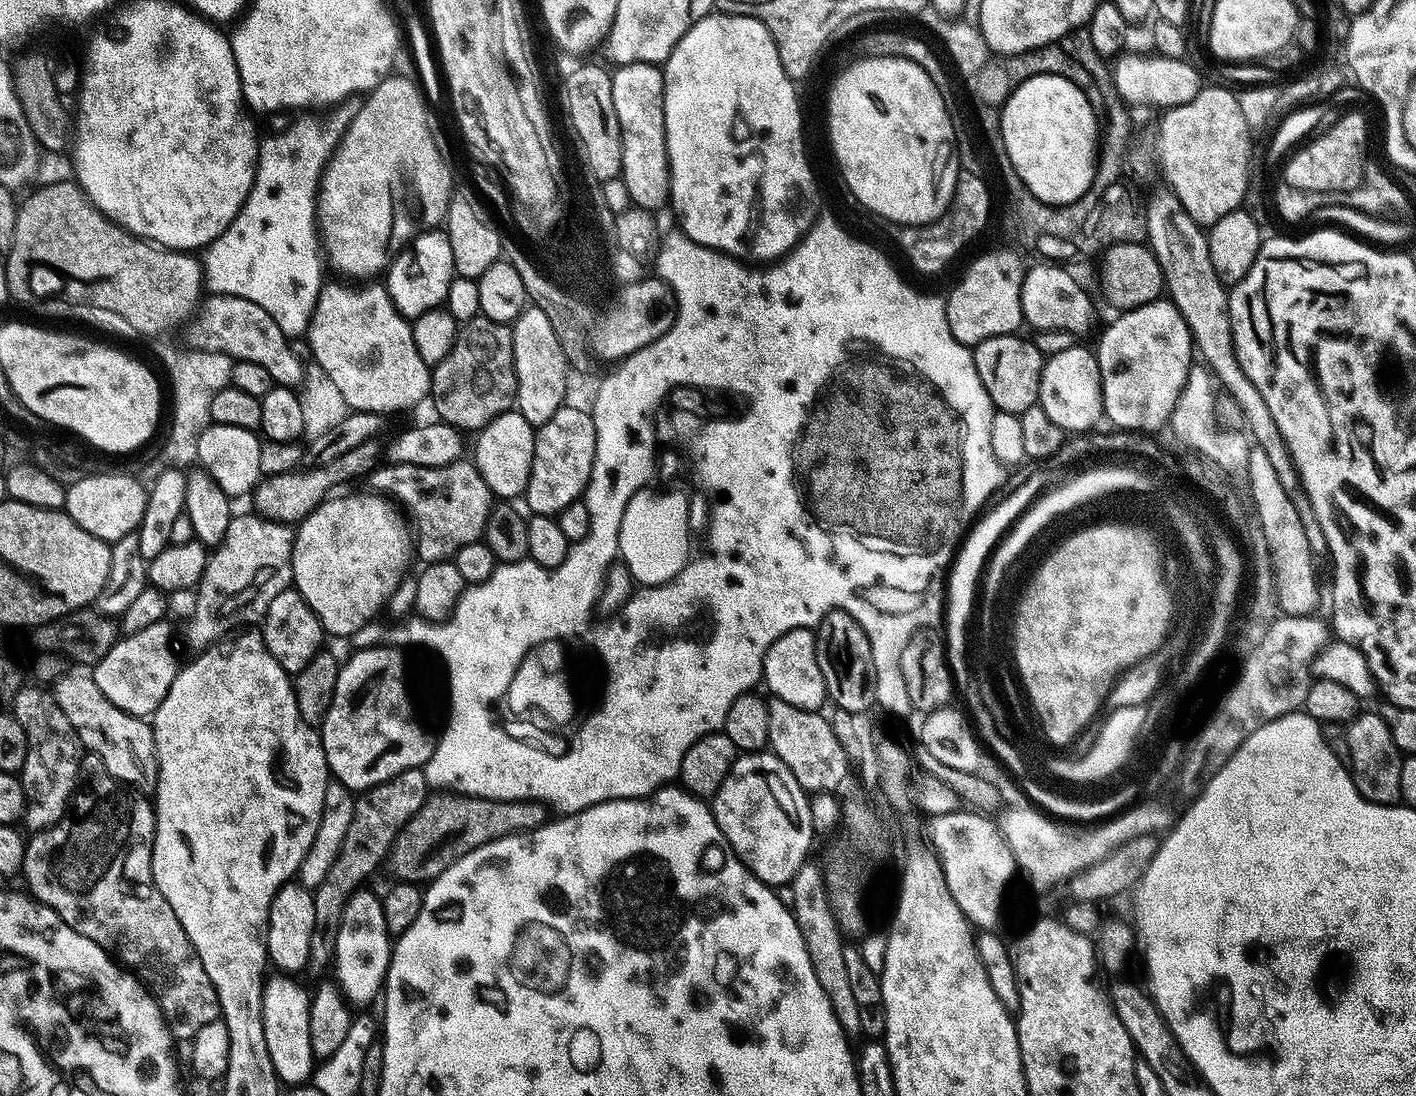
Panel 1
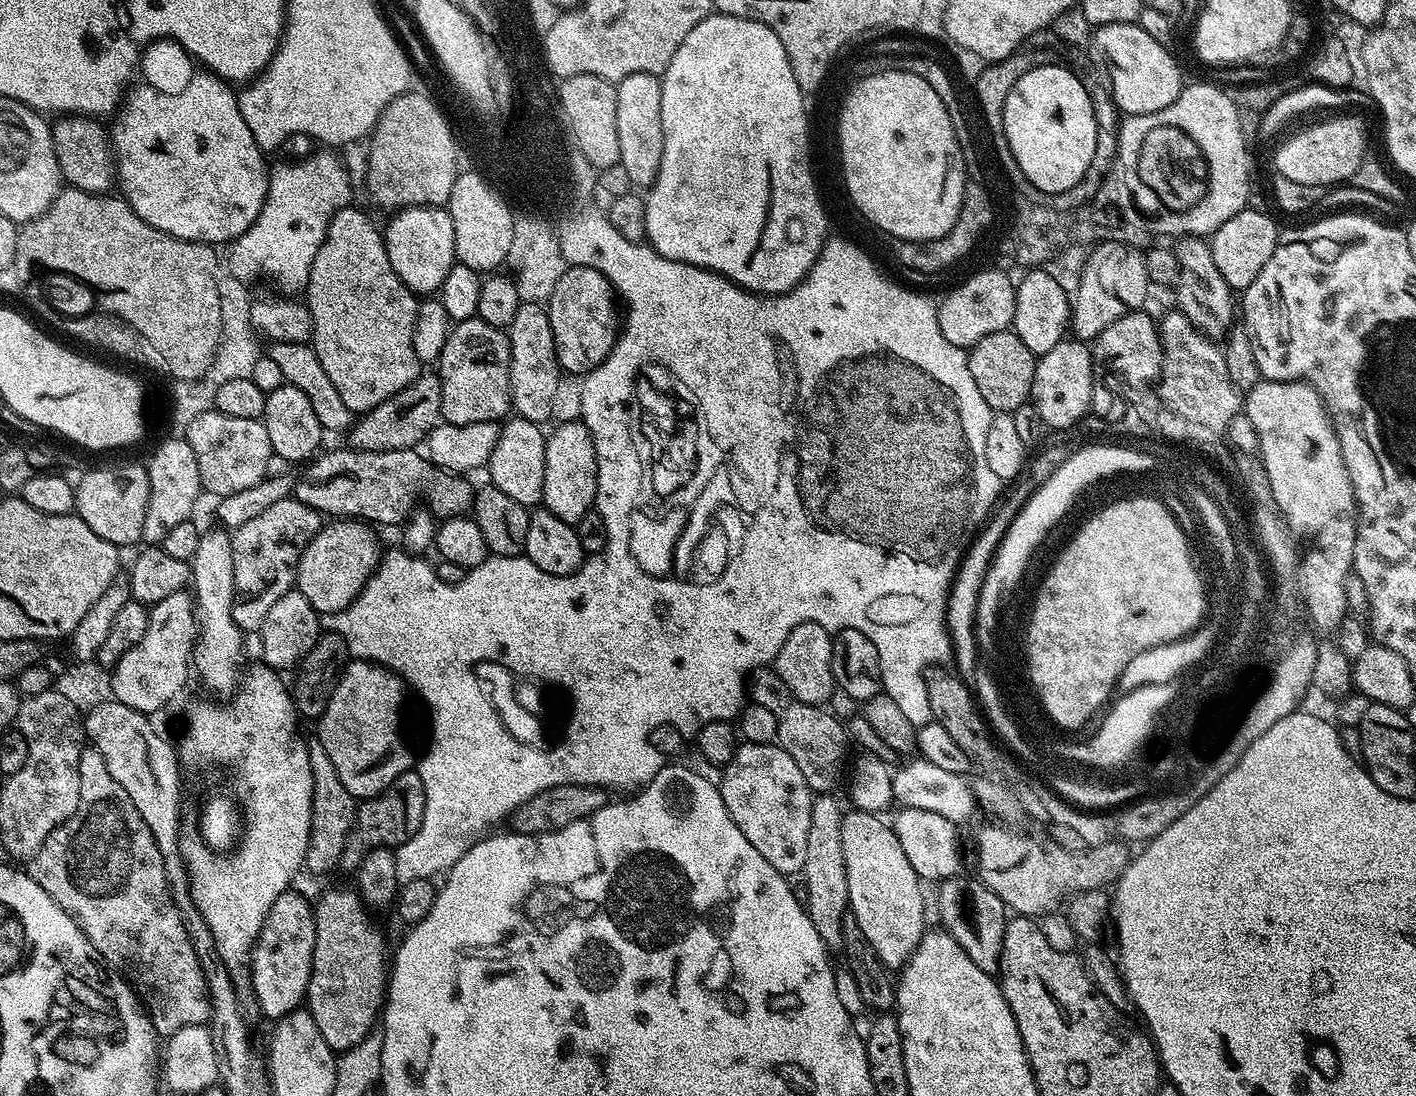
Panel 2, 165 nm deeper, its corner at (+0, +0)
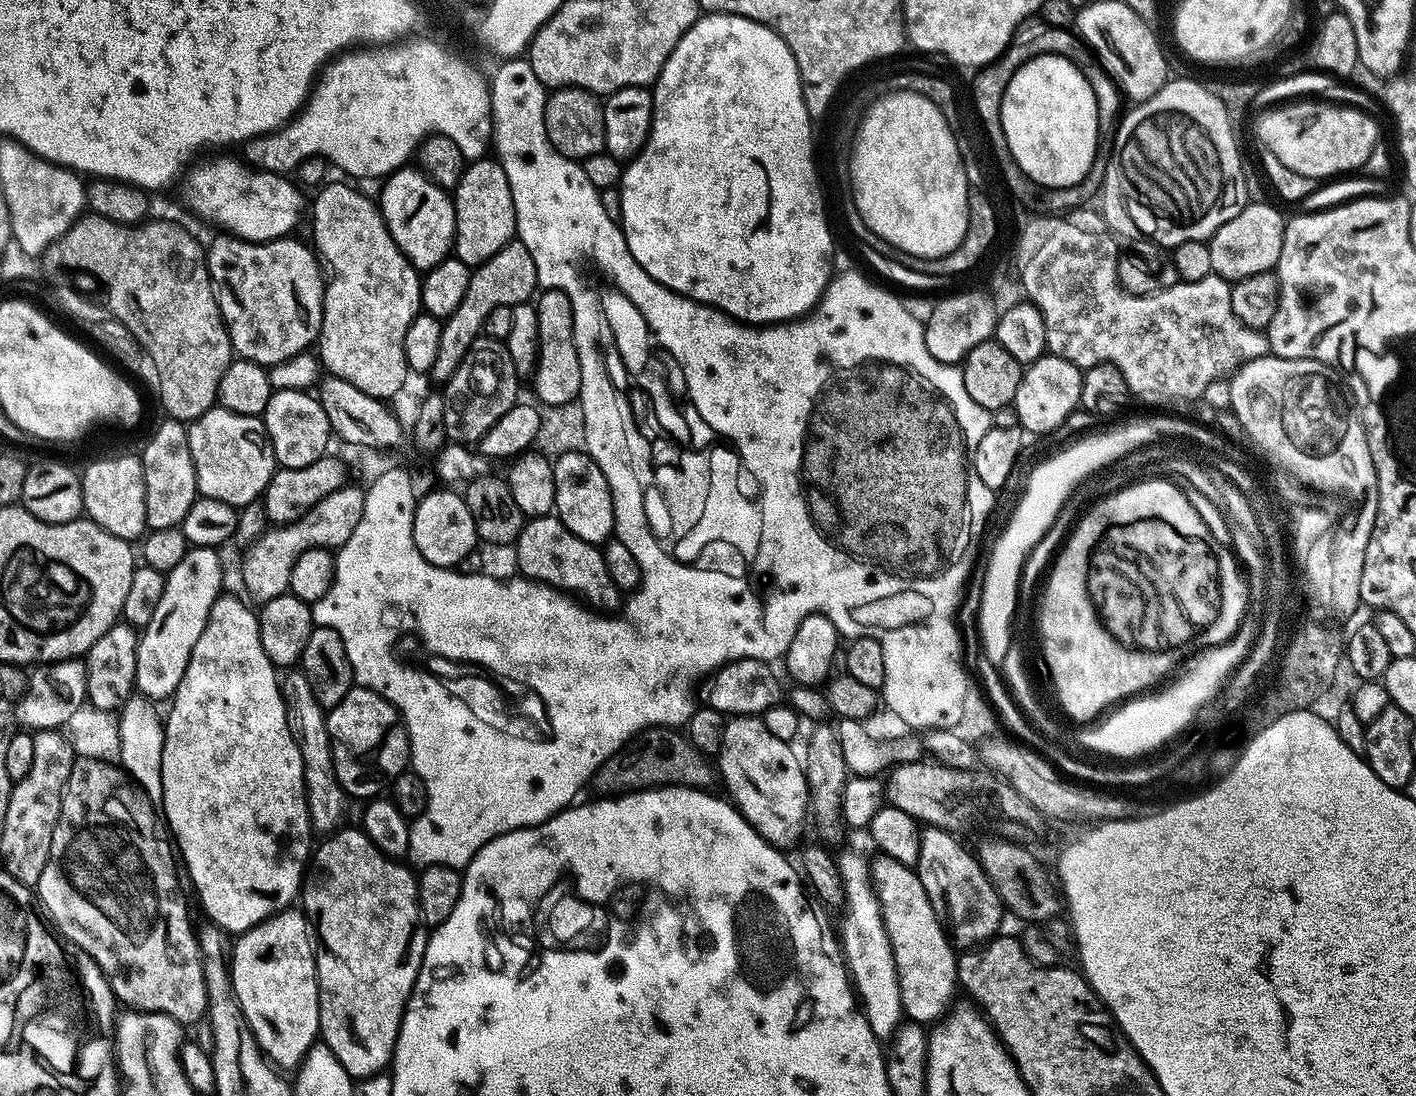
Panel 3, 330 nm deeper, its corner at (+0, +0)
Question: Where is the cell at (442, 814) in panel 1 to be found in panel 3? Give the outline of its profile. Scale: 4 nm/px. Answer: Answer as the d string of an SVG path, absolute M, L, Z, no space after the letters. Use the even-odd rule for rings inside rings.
M645 728L638 736L633 736L630 746L625 747L619 754L611 756L606 762L602 762L602 766L596 771L592 777L591 787L596 787L601 797L615 798L617 796L627 796L629 792L645 792L647 788L662 788L665 786L683 786L686 788L698 788L701 790L709 787L712 776L714 780L714 768L706 759L703 752L699 752L688 741L687 735L681 734L679 731L671 728Z

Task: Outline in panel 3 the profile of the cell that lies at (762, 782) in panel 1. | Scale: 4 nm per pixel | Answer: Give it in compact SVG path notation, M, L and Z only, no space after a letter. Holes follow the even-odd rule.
M759 715L733 716L724 725L724 737L718 757L718 776L724 779L727 799L746 818L746 822L753 828L767 844L775 844L781 850L788 847L800 836L804 828L804 815L809 815L809 795L807 780L804 777L804 765L801 757L796 757L793 745L782 738L774 738L770 730L766 730L763 719Z

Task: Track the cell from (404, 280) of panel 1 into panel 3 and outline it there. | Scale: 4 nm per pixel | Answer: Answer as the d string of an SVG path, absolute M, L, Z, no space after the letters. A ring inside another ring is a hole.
M405 166L383 181L384 189L378 195L380 213L384 215L386 226L394 238L394 242L402 250L404 257L412 263L417 270L427 270L438 266L442 261L449 259L456 239L456 205L453 197L424 175L423 171L415 167Z

